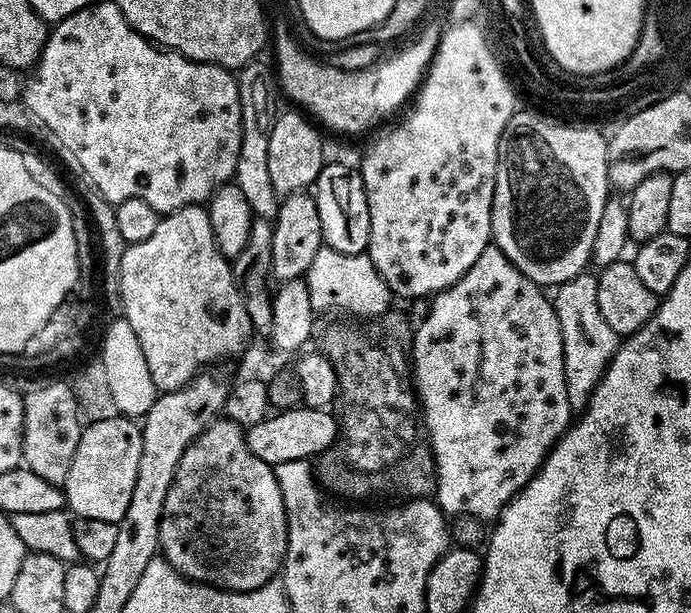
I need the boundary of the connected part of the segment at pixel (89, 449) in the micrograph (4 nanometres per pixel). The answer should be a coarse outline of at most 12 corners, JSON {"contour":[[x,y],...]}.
{"contour":[[81,427],[62,491],[73,517],[119,524],[138,478],[142,428]]}

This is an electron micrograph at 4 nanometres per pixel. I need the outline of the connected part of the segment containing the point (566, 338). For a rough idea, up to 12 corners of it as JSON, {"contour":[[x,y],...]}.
{"contour":[[583,272],[552,301],[573,413],[587,407],[622,338]]}

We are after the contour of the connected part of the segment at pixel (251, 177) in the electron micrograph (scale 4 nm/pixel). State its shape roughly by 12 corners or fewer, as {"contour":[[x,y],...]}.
{"contour":[[273,69],[238,72],[242,146],[234,183],[253,217],[275,221],[268,135],[278,115]]}

